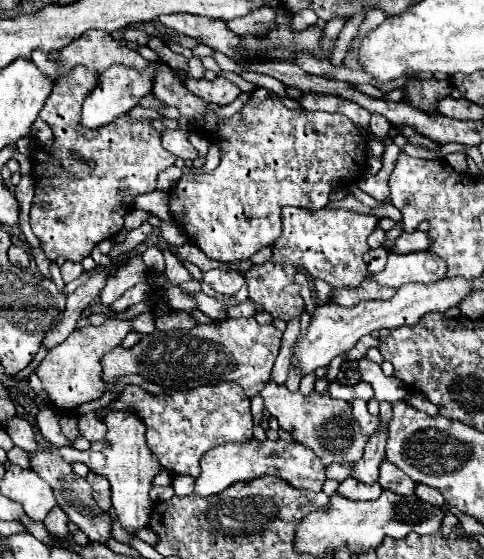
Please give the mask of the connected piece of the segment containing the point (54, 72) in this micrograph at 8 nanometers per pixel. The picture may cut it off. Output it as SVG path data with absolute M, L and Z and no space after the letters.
M88 30L88 34L82 34L76 38L76 42L70 42L64 50L60 50L58 60L50 60L48 54L36 50L34 58L30 58L52 82L58 82L62 76L72 72L76 66L84 66L92 72L104 72L116 64L134 68L134 70L144 70L148 66L156 68L154 80L152 80L152 94L156 100L160 100L166 106L174 106L180 110L184 118L190 122L198 120L200 116L206 118L204 126L200 126L200 134L220 150L220 164L216 170L208 174L192 174L184 172L182 178L178 180L176 188L170 192L170 212L172 218L186 236L198 246L200 250L220 262L240 262L240 260L250 260L258 250L272 246L276 238L280 238L282 230L282 208L284 206L298 206L298 208L324 208L328 204L328 196L336 188L348 188L350 184L358 182L360 176L366 170L366 146L368 138L346 118L340 114L330 114L330 112L308 112L304 108L292 110L286 108L280 96L272 94L266 88L256 88L248 100L248 104L240 110L240 114L232 118L220 118L214 110L208 110L210 104L206 104L202 98L196 98L182 80L176 76L176 72L164 64L164 62L150 62L142 58L138 52L118 44L116 40L110 38L108 32L104 30Z

